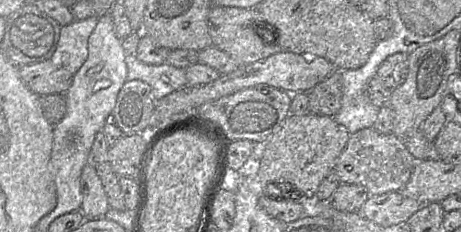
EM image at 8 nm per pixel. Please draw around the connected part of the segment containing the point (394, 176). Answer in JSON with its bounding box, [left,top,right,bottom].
[333,127,417,195]

